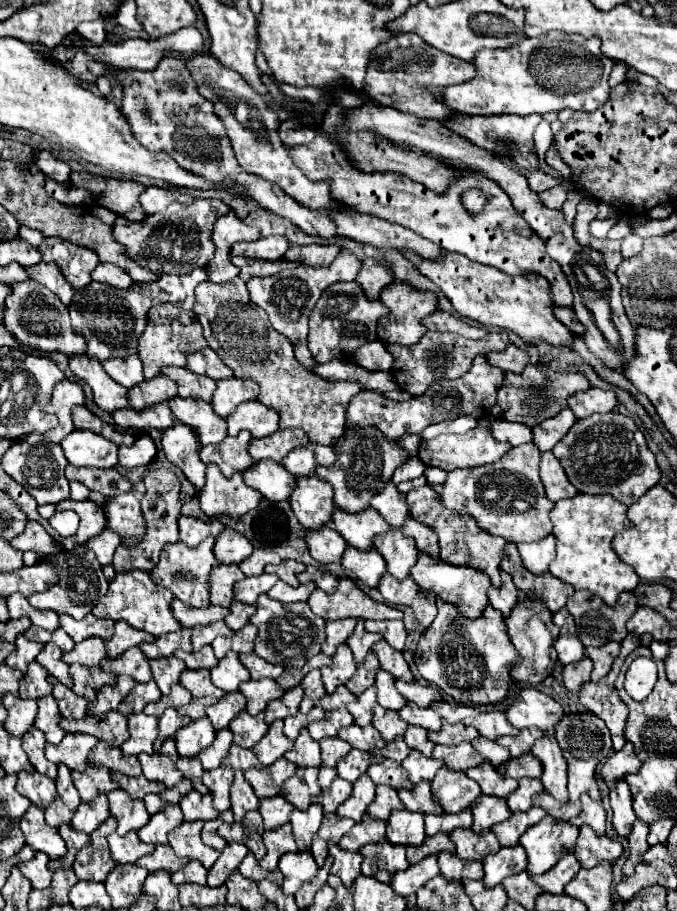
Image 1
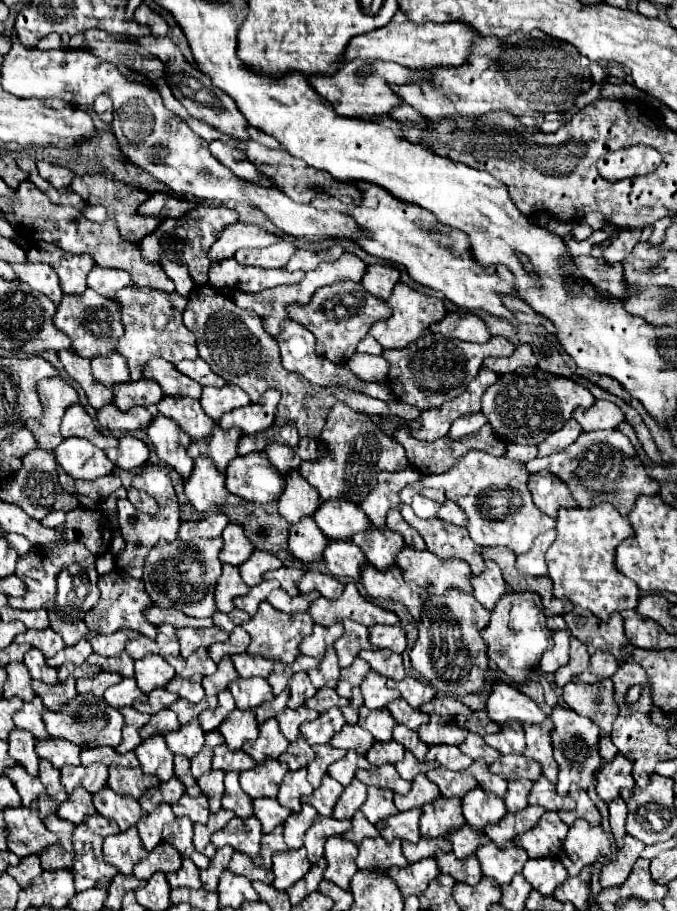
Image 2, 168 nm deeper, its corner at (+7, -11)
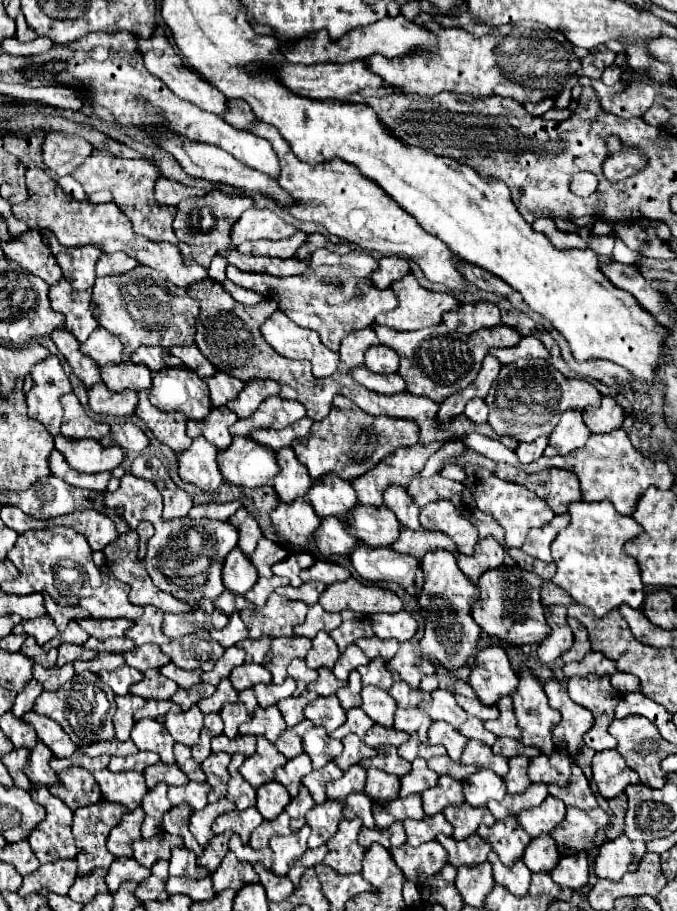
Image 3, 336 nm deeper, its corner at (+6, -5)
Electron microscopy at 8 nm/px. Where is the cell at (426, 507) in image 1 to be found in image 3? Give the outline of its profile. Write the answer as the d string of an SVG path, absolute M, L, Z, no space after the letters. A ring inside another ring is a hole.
M435 501L431 505L425 505L419 515L421 527L425 529L439 529L447 537L451 537L457 545L457 553L471 555L475 543L479 541L479 535L475 533L475 527L471 521L461 517L451 505L451 501Z

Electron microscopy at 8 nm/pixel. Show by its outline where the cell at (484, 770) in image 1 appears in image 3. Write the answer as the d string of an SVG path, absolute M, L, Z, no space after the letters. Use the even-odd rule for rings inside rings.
M469 741L461 755L463 765L475 765L477 769L493 769L497 775L505 777L509 771L507 757L499 757L491 753L489 745L479 745L477 741Z

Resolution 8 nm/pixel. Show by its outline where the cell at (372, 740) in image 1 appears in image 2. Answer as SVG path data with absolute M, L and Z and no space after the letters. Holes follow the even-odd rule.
M344 725L342 731L332 737L330 745L336 749L342 747L344 751L366 755L366 751L370 751L370 747L374 745L374 737L368 731L364 731L360 725Z

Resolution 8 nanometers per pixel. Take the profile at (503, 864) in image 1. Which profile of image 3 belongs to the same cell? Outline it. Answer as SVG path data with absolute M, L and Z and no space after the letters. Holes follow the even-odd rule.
M505 817L503 821L495 821L491 827L483 825L479 827L479 835L493 847L505 865L513 865L517 859L521 859L531 841L531 837L523 833L517 817Z

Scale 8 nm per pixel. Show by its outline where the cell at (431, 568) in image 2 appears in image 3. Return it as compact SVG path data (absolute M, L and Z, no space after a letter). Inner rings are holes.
M401 527L401 535L399 539L393 543L393 549L397 553L405 553L405 555L413 555L417 559L423 559L423 555L431 549L449 549L453 553L457 553L455 543L439 531L433 529L403 529Z

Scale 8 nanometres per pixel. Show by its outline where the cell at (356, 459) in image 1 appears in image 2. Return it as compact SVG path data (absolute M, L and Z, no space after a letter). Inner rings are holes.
M338 403L330 409L326 427L318 437L320 459L316 463L302 463L300 467L300 475L316 487L322 501L348 499L358 505L376 487L382 471L404 471L408 467L404 447L382 435L382 431L374 425L374 419L364 417L346 405Z

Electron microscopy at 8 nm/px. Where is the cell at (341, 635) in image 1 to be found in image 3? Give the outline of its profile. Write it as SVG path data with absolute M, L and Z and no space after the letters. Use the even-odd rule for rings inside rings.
M319 603L309 607L307 619L303 621L303 625L295 627L295 635L299 637L309 637L313 639L319 631L333 631L337 629L337 625L341 625L341 615L339 613L327 613L325 609L321 609Z

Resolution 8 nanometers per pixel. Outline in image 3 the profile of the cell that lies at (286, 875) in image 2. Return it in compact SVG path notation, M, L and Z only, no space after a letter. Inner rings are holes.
M305 825L303 829L287 835L287 837L271 837L269 847L273 851L273 871L277 875L287 875L289 863L299 859L307 851L307 839L311 835L311 827Z

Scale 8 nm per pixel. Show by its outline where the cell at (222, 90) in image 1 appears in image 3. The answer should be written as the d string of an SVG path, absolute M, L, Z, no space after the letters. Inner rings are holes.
M157 29L149 39L137 39L137 51L143 57L147 71L153 73L155 77L159 77L177 97L181 97L189 103L195 103L199 109L211 111L215 115L223 115L227 111L225 95L219 89L215 89L209 81L203 81L203 77L199 77L199 73L195 73L193 69L189 69L185 65L185 61L177 55L175 47L171 45L171 41L169 41L169 37L165 35L163 29Z

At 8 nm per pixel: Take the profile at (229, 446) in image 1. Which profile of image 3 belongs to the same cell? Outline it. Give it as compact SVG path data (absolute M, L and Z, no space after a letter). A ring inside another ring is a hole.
M217 407L217 409L211 409L211 417L207 417L207 421L189 421L187 435L189 437L203 435L219 451L225 451L233 441L229 433L229 425L233 425L235 421L237 421L237 415L233 411L229 411L227 407Z

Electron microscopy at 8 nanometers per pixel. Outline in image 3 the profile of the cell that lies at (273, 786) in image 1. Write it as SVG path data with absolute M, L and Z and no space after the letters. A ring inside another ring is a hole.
M257 737L257 751L255 755L251 755L249 759L245 759L245 763L241 765L239 773L253 785L259 787L263 783L273 781L273 773L277 767L285 765L287 759L275 749L275 745L271 741L267 741L265 737Z

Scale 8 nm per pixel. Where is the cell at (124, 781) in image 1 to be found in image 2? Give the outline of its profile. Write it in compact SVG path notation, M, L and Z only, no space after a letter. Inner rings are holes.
M110 767L110 777L108 777L108 787L112 791L118 791L118 795L130 795L138 799L144 795L148 789L158 789L160 781L158 777L142 775L140 769L124 769L124 767Z

